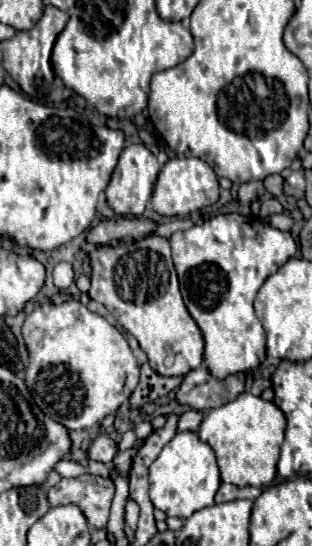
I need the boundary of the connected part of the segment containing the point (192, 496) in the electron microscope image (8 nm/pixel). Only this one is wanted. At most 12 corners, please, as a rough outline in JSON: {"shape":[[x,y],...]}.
{"shape":[[176,433],[152,463],[150,499],[168,517],[210,507],[214,451]]}

